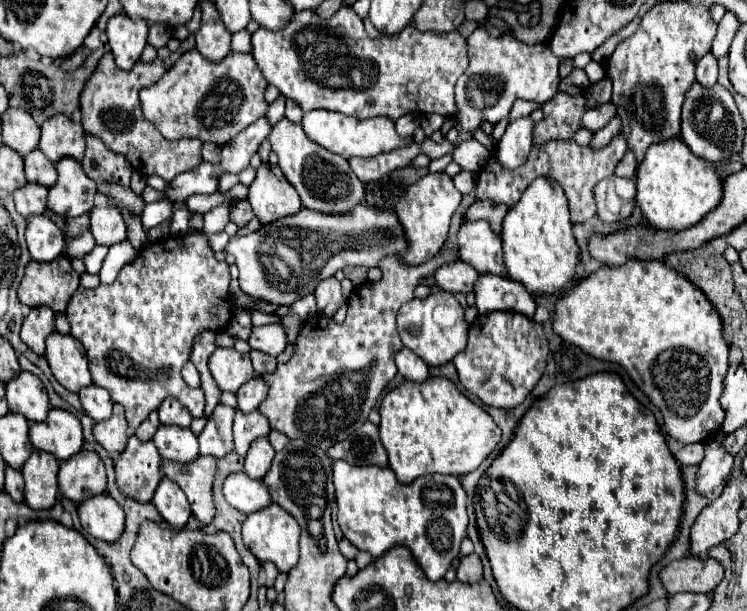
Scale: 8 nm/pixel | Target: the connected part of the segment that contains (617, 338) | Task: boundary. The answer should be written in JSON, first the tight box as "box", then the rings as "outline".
{"box":[552,260,728,444],"outline":[[[628,260],[616,268],[602,266],[562,294],[556,302],[552,322],[554,332],[562,340],[576,344],[594,358],[620,364],[634,384],[662,412],[664,430],[674,440],[684,444],[706,442],[720,430],[724,410],[720,408],[718,398],[724,388],[724,374],[728,372],[728,344],[722,336],[720,316],[700,288],[668,268],[662,260]]]}

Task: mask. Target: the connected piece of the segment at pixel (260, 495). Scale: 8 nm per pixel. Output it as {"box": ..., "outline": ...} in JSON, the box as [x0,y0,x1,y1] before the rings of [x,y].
{"box":[224,472,272,514],"outline":[[[244,472],[226,478],[224,496],[230,506],[238,508],[244,514],[252,514],[272,504],[272,496],[268,496],[266,484],[262,480],[248,478]]]}

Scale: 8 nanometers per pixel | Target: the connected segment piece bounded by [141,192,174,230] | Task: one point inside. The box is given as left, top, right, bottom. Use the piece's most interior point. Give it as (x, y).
(154, 214)

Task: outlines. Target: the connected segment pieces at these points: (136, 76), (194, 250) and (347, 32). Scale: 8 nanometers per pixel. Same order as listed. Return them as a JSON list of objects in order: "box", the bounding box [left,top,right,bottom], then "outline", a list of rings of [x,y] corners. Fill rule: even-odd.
[{"box":[80,54,202,182],"outline":[[[106,54],[82,92],[80,110],[82,110],[84,130],[100,138],[108,150],[122,154],[138,172],[146,176],[156,174],[166,182],[172,182],[178,174],[190,172],[202,162],[202,154],[200,154],[202,144],[200,140],[168,142],[164,140],[164,136],[160,136],[160,132],[156,132],[156,126],[150,120],[144,120],[138,92],[146,86],[156,84],[156,80],[164,76],[164,72],[166,66],[160,60],[154,60],[152,64],[138,62],[132,70],[126,72],[116,66],[112,54]]]},{"box":[66,230,234,430],"outline":[[[190,230],[186,234],[174,238],[166,236],[160,242],[144,246],[138,256],[120,270],[112,284],[100,284],[96,288],[78,286],[74,292],[66,312],[72,326],[72,336],[78,338],[86,348],[94,384],[106,388],[112,400],[124,406],[126,420],[132,430],[136,430],[168,396],[176,396],[194,418],[202,418],[204,392],[202,388],[186,386],[180,370],[188,362],[192,344],[200,332],[220,332],[232,320],[234,302],[228,294],[228,284],[228,262],[218,260],[206,238],[200,232]]]},{"box":[252,6,468,120],"outline":[[[348,6],[340,8],[328,20],[320,18],[312,10],[304,10],[294,14],[288,24],[288,38],[282,30],[272,32],[260,28],[252,34],[252,56],[258,62],[268,84],[276,86],[286,98],[300,104],[304,112],[314,108],[334,110],[346,116],[354,116],[360,120],[368,120],[374,116],[386,116],[390,120],[398,120],[404,114],[440,114],[454,116],[458,114],[454,100],[454,84],[468,68],[468,50],[466,38],[458,32],[436,34],[436,32],[420,32],[412,24],[406,26],[396,36],[378,36],[370,38],[364,30],[362,18]]]}]

